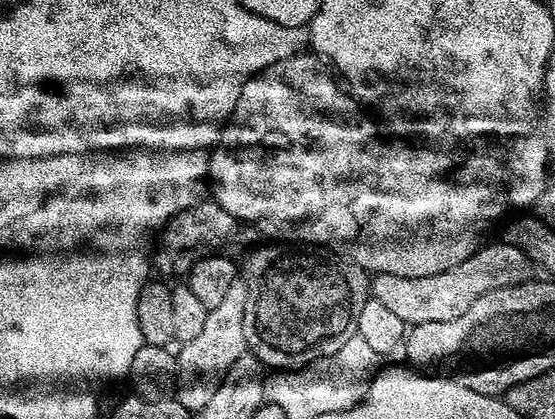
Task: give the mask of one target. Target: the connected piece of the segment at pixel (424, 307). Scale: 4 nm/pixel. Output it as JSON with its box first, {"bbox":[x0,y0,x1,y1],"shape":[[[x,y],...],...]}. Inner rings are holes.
{"bbox":[370,240,536,326],"shape":[[[505,240],[487,241],[478,247],[468,260],[456,264],[456,268],[448,268],[448,272],[436,272],[436,276],[392,276],[391,274],[374,274],[370,278],[370,296],[380,300],[380,304],[388,307],[395,316],[400,316],[410,326],[420,324],[436,324],[436,320],[456,320],[456,316],[464,316],[480,296],[488,296],[488,292],[496,292],[496,288],[508,288],[521,282],[531,281],[536,267],[530,258],[520,249]]]}

